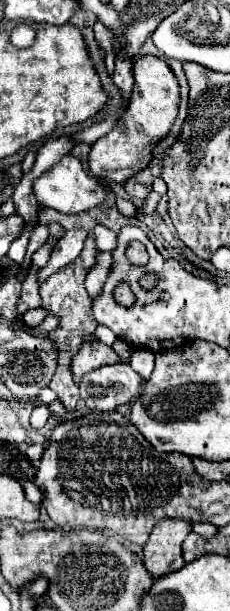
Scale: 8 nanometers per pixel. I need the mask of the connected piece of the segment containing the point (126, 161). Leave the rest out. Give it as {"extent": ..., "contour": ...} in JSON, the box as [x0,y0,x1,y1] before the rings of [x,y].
{"extent":[88,55,180,183],"contour":[[[152,55],[138,57],[134,61],[134,89],[130,95],[128,111],[114,125],[114,129],[102,139],[98,139],[90,149],[88,165],[94,177],[122,183],[140,173],[142,169],[146,169],[152,161],[154,145],[170,133],[178,117],[178,105],[180,105],[180,85],[168,63]]]}

